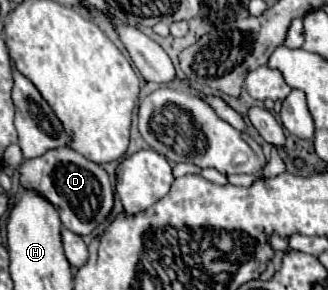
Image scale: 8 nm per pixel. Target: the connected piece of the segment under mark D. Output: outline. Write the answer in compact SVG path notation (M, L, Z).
M58 148L56 152L46 152L36 160L26 160L20 166L20 174L20 188L34 188L42 192L58 206L62 224L74 234L92 234L114 208L112 184L104 168L72 148Z

